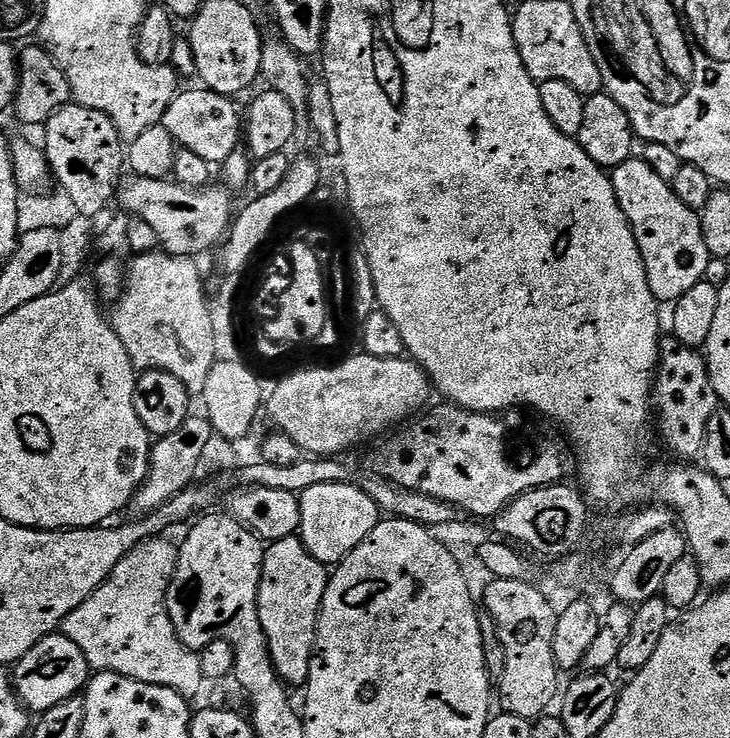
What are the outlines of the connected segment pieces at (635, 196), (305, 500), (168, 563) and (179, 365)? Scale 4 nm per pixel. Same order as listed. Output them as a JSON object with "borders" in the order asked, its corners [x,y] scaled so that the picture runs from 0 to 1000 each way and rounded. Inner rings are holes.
{"borders":[[[[881,214],[852,220],[837,229],[836,237],[847,279],[852,279],[852,290],[858,290],[868,312],[868,322],[885,360],[885,382],[890,382],[896,404],[900,409],[932,407],[940,393],[962,383],[971,352],[956,289],[932,272],[919,248],[901,241]]],[[[481,653],[468,656],[432,656],[425,659],[418,667],[410,668],[411,673],[411,718],[410,728],[416,733],[423,751],[426,751],[437,764],[445,767],[459,767],[478,753],[481,748],[497,734],[507,724],[507,718],[512,718],[512,713],[521,709],[523,695],[521,687],[512,680],[512,675],[507,675],[507,669],[501,669],[497,660],[488,661]]],[[[230,729],[196,732],[189,741],[178,745],[162,767],[142,785],[138,797],[112,821],[107,821],[88,839],[86,860],[95,862],[118,886],[122,907],[132,911],[160,911],[168,916],[184,919],[189,924],[200,924],[211,930],[227,930],[255,946],[264,946],[282,927],[274,901],[274,890],[262,878],[247,869],[230,831],[230,795],[241,776],[242,738],[234,737]]],[[[223,339],[193,341],[179,350],[170,394],[158,408],[159,424],[151,428],[155,447],[167,458],[185,499],[238,507],[259,534],[278,538],[297,477],[288,401],[279,397],[279,379],[268,359],[273,356],[262,347],[234,347]]]]}

